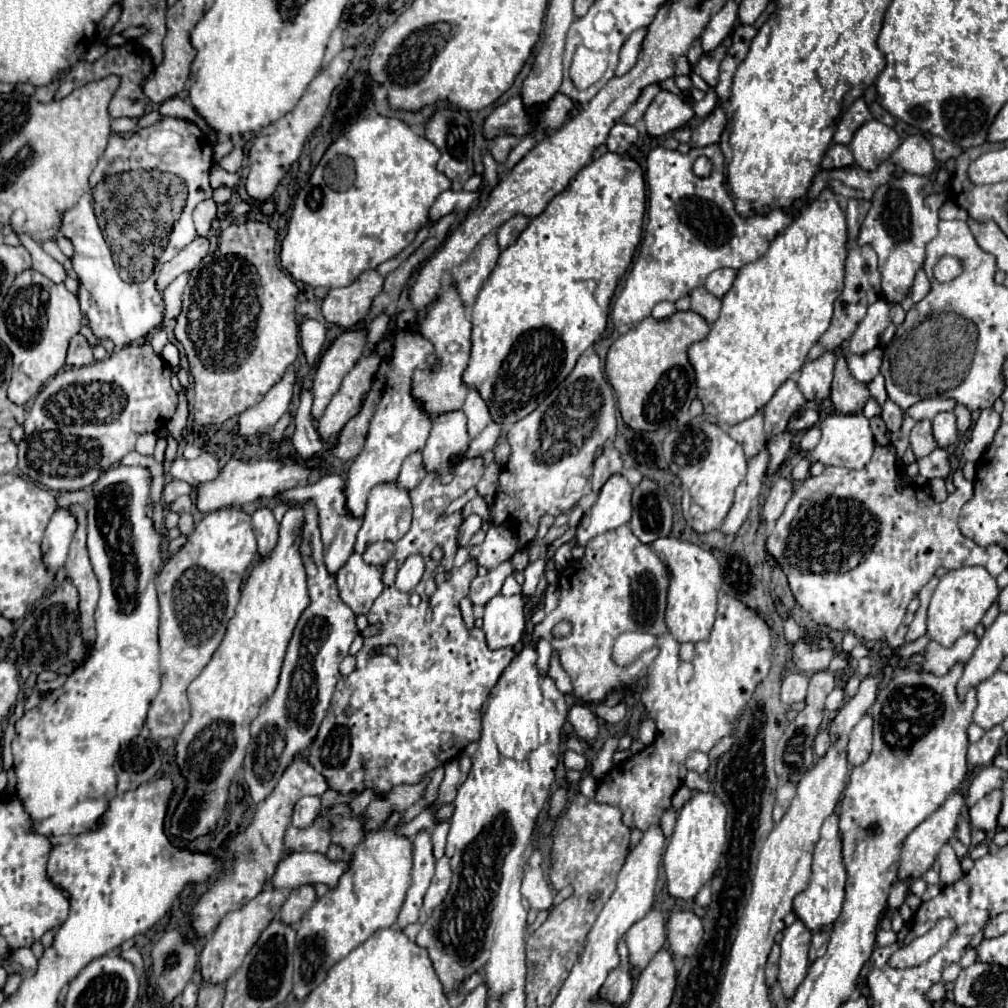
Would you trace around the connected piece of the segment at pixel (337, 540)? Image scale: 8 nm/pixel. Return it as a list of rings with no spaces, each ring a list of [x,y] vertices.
[[[324,475],[314,485],[298,485],[298,487],[286,489],[284,493],[278,495],[278,501],[290,501],[290,503],[302,503],[302,501],[308,501],[308,499],[312,499],[314,505],[318,507],[320,531],[322,531],[322,543],[324,543],[324,563],[326,563],[326,569],[330,571],[330,575],[334,575],[334,573],[338,573],[338,569],[342,569],[342,565],[352,555],[354,543],[356,543],[358,525],[362,525],[362,519],[346,517],[344,479],[340,475]]]

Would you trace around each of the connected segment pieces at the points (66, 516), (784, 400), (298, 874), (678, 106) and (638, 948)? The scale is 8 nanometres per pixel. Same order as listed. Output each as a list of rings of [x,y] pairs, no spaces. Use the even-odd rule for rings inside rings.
[[[56,509],[42,541],[44,565],[50,573],[58,573],[64,567],[74,529],[76,529],[76,521],[72,513],[68,509]]]
[[[786,381],[770,399],[770,403],[764,407],[764,427],[766,427],[766,449],[770,453],[770,463],[766,469],[766,475],[762,481],[770,479],[780,465],[784,463],[792,437],[786,437],[786,429],[790,419],[796,411],[800,411],[806,405],[806,399],[802,397],[800,389],[794,381]]]
[[[292,853],[284,855],[278,863],[278,869],[270,883],[278,889],[282,887],[300,887],[304,883],[324,883],[328,889],[334,889],[348,869],[348,859],[332,861],[322,853]]]
[[[660,91],[650,103],[644,115],[644,123],[650,137],[660,137],[682,129],[692,117],[694,117],[692,107],[686,105],[678,95]]]
[[[652,909],[642,921],[634,923],[628,929],[624,941],[628,945],[630,965],[642,971],[666,943],[662,913]]]

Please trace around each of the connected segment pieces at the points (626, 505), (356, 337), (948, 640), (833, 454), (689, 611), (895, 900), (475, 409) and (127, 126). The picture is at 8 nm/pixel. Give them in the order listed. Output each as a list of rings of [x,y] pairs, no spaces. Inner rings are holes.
[[[614,475],[602,487],[596,503],[584,513],[576,529],[576,545],[584,547],[596,535],[628,523],[630,515],[632,515],[632,485],[622,475]]]
[[[350,329],[344,331],[322,355],[312,383],[312,397],[314,397],[312,417],[316,421],[324,415],[324,409],[330,403],[332,395],[340,389],[344,375],[360,361],[364,345],[366,345],[366,333]]]
[[[962,567],[948,571],[940,579],[928,607],[928,637],[938,641],[942,647],[950,647],[958,637],[972,633],[982,621],[988,607],[996,601],[998,591],[1000,589],[996,585],[996,579],[990,577],[984,567]]]
[[[828,415],[824,421],[820,421],[822,439],[816,445],[814,451],[810,451],[810,461],[820,461],[824,465],[842,465],[850,469],[862,469],[870,459],[874,451],[874,437],[870,431],[870,423],[864,415]]]
[[[664,537],[650,545],[670,571],[667,592],[666,625],[678,643],[700,643],[710,637],[716,619],[716,599],[722,585],[722,573],[716,557],[688,541]]]
[[[906,881],[896,883],[896,885],[892,887],[892,891],[890,891],[890,897],[888,897],[888,905],[886,905],[886,909],[884,909],[884,915],[886,915],[886,917],[892,917],[892,913],[894,913],[896,909],[900,909],[900,905],[904,903],[906,895],[908,895],[908,883],[906,883]]]
[[[474,389],[468,391],[466,403],[462,407],[466,419],[468,419],[468,433],[470,437],[478,437],[482,433],[482,429],[490,423],[490,413],[486,409],[486,403],[482,401],[482,397],[478,397],[478,393],[474,393]]]
[[[112,119],[110,129],[114,133],[128,133],[128,131],[136,129],[136,121],[134,119]]]

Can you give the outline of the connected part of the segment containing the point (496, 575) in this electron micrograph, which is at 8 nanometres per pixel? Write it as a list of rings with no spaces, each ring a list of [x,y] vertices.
[[[504,561],[496,569],[490,569],[488,575],[476,577],[470,585],[470,595],[468,595],[472,605],[482,605],[484,607],[492,597],[496,597],[500,593],[504,579],[512,573],[514,573],[514,567],[510,565],[510,561]]]

